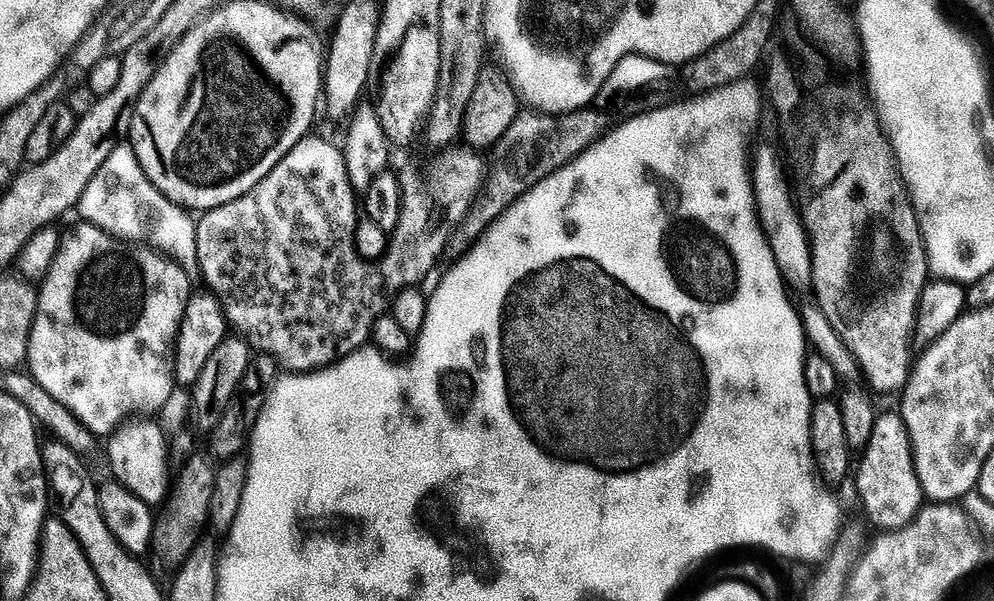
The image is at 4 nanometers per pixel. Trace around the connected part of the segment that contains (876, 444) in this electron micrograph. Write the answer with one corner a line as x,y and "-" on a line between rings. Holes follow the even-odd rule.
897,411
881,413
875,419
872,436
860,457
856,488
869,520
886,532
904,527
920,510
924,495
914,471
908,427
-
892,490
906,490
906,498

